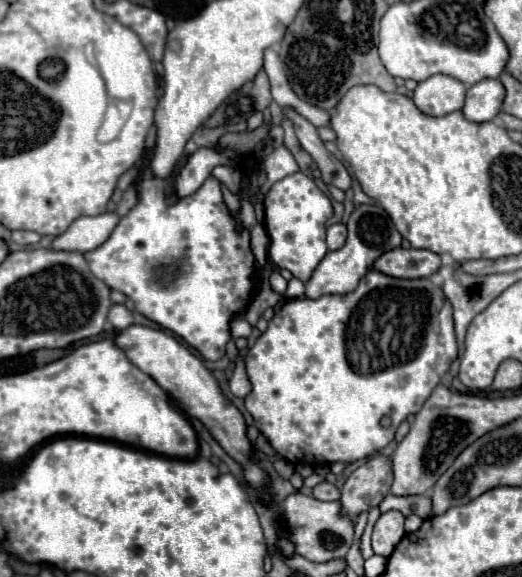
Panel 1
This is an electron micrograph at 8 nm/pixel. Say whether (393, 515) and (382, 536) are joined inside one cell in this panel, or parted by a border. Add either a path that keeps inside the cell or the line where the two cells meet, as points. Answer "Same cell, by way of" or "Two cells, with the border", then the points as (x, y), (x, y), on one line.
Same cell, by way of (382, 527)

